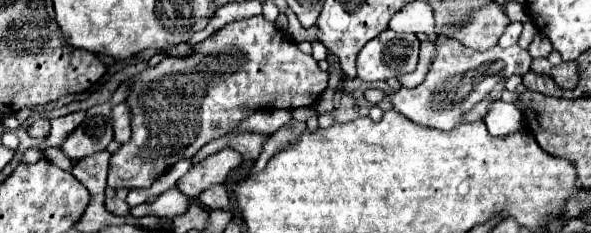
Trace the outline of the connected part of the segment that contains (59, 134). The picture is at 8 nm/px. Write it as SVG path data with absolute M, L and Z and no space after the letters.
M77 111L77 113L71 113L71 115L59 117L59 119L51 119L49 135L45 138L35 139L35 145L42 151L49 147L61 145L61 141L83 121L83 117L85 117L85 111Z

